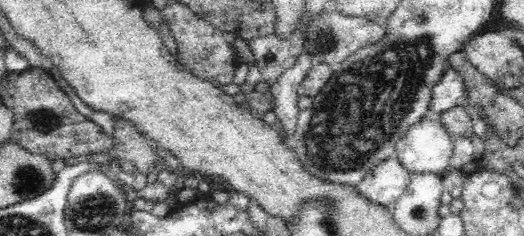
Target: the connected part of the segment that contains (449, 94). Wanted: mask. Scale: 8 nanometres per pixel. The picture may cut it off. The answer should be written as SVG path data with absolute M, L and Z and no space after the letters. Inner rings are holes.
M450 66L445 71L441 82L433 86L433 98L429 110L435 113L447 110L452 106L463 104L465 91L465 75Z

